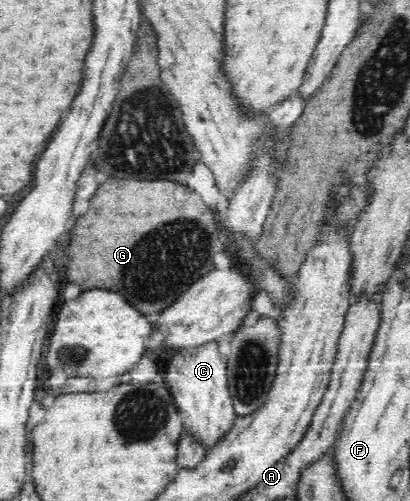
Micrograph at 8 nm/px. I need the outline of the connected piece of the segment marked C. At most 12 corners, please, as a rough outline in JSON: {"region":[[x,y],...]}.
{"region":[[216,341],[181,348],[165,384],[187,416],[181,468],[199,466],[237,414]]}

